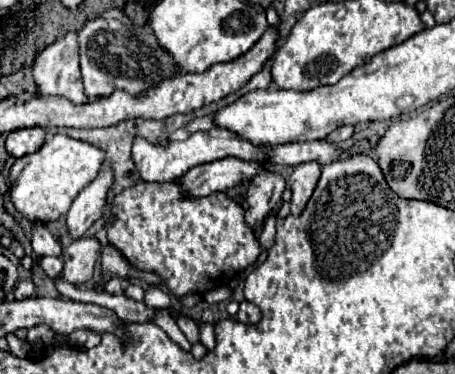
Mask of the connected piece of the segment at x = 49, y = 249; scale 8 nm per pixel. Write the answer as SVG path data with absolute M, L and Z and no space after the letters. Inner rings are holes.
M40 220L32 222L32 250L36 256L52 256L52 254L60 256L62 254L60 244L56 244L54 236L46 228L46 224Z

